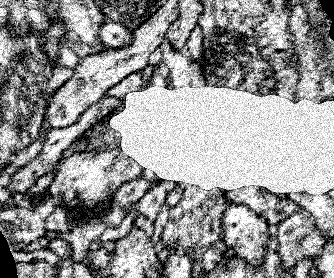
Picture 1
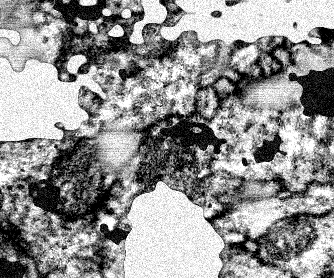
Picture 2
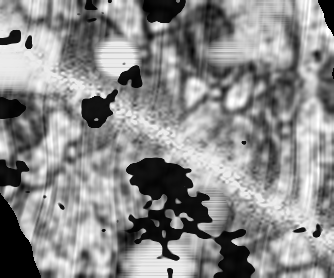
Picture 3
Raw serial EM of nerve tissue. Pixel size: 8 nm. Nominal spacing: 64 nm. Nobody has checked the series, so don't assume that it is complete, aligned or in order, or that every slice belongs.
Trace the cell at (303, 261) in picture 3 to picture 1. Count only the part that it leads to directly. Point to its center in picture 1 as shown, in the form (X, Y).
(245, 233)

